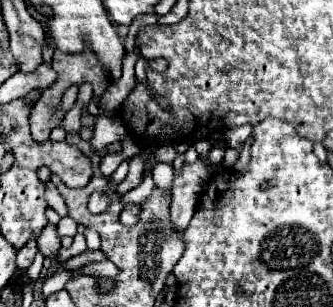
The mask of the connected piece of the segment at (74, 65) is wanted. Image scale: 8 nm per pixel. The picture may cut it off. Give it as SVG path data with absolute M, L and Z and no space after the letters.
M55 51L51 67L57 73L57 81L47 91L43 91L39 99L39 107L59 107L61 95L69 85L91 83L95 97L99 97L111 83L91 51L73 53L73 55Z

